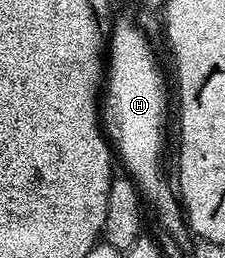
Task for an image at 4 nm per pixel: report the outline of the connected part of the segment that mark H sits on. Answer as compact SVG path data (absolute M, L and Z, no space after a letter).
M136 20L121 21L107 37L107 80L103 85L103 129L115 150L116 156L125 164L124 172L137 186L142 198L153 204L161 225L177 241L188 242L191 230L183 216L178 194L169 186L165 173L161 170L161 148L165 145L165 81L161 78L161 69L153 58L150 38Z

